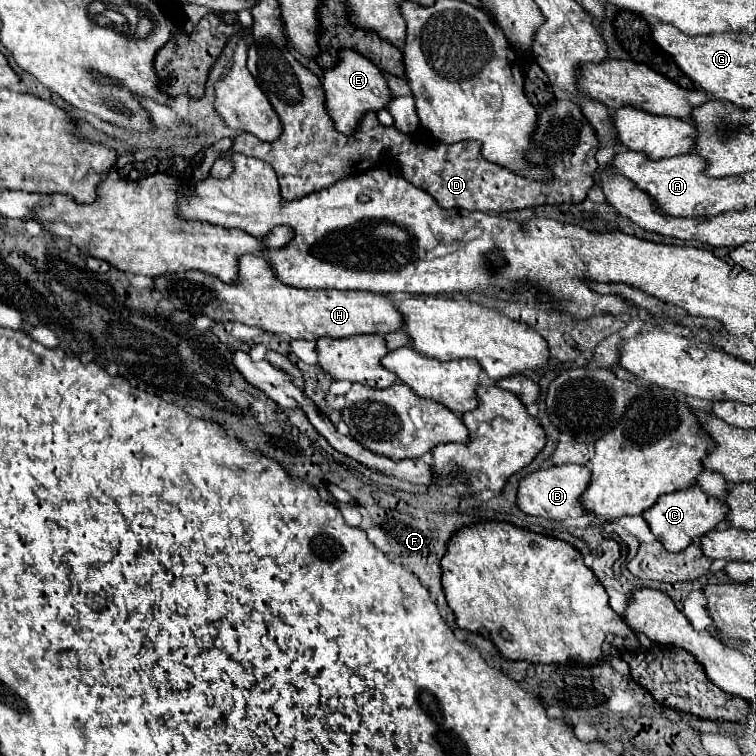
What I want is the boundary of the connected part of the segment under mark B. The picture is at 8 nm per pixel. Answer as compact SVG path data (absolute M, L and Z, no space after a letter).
M559 465L559 467L539 469L519 481L517 507L527 515L537 515L545 519L579 517L583 515L583 509L579 507L579 497L589 485L589 479L591 479L591 471L585 465Z

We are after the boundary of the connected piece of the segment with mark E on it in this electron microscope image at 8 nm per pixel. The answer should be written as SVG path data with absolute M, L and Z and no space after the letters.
M341 49L337 65L331 69L323 69L321 85L323 85L323 93L325 93L327 113L331 115L335 129L345 135L353 133L359 119L367 111L379 111L383 107L387 107L387 103L391 101L391 93L389 93L383 73L367 57L363 57L361 53L357 53L353 49Z

